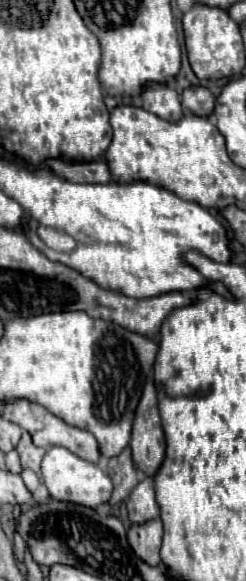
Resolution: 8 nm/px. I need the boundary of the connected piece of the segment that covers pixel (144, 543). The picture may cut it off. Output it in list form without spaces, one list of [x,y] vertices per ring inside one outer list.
[[[146,521],[142,525],[132,525],[128,529],[128,541],[134,553],[142,557],[148,565],[160,565],[160,543],[162,543],[162,521]]]

